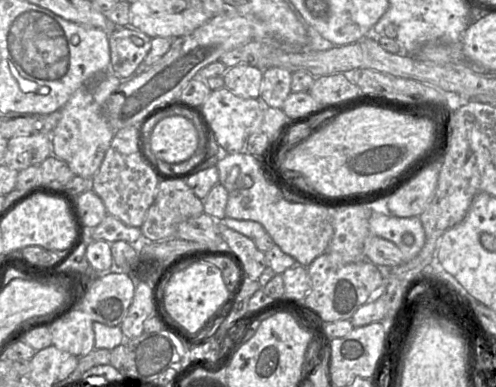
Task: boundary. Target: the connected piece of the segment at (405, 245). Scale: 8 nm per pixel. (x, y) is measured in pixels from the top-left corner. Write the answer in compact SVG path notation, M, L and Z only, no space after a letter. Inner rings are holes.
M384 204L372 206L370 234L393 242L403 253L403 261L414 258L425 242L425 232L419 216L397 217L385 210Z

